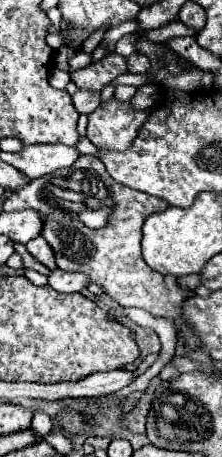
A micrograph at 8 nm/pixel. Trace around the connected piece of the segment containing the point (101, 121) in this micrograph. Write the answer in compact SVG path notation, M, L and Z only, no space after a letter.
M113 98L109 104L101 104L89 114L87 138L101 148L125 150L137 136L137 130L147 116L149 110L137 112L129 106L129 102L117 102Z

